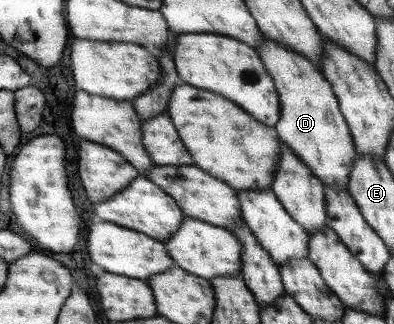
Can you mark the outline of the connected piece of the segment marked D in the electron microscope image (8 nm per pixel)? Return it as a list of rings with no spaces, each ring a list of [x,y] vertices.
[[[263,35],[261,47],[256,49],[275,83],[280,103],[280,118],[275,130],[280,142],[303,161],[325,187],[347,191],[349,175],[357,154],[350,128],[339,110],[339,102],[331,84],[305,57],[290,51]]]

